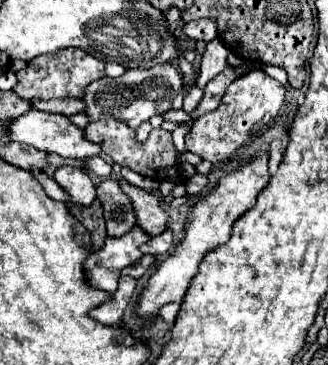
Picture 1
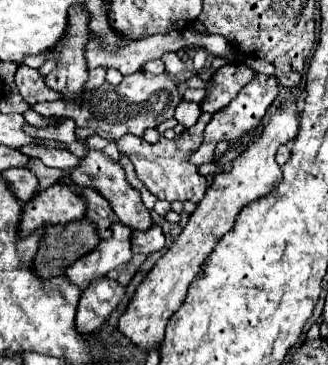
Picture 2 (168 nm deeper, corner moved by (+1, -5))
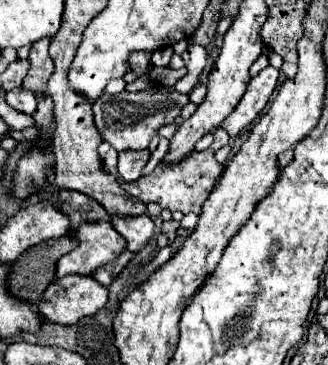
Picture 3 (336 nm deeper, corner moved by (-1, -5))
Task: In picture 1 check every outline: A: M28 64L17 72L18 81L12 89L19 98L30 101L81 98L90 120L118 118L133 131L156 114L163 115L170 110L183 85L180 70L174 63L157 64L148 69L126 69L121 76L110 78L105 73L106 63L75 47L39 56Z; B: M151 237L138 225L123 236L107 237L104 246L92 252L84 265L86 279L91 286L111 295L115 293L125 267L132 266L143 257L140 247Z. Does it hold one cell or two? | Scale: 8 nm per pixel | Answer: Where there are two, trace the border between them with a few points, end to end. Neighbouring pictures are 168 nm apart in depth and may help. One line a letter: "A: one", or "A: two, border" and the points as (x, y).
A: two, border (106, 75), (95, 79), (84, 90), (82, 99)
B: one

